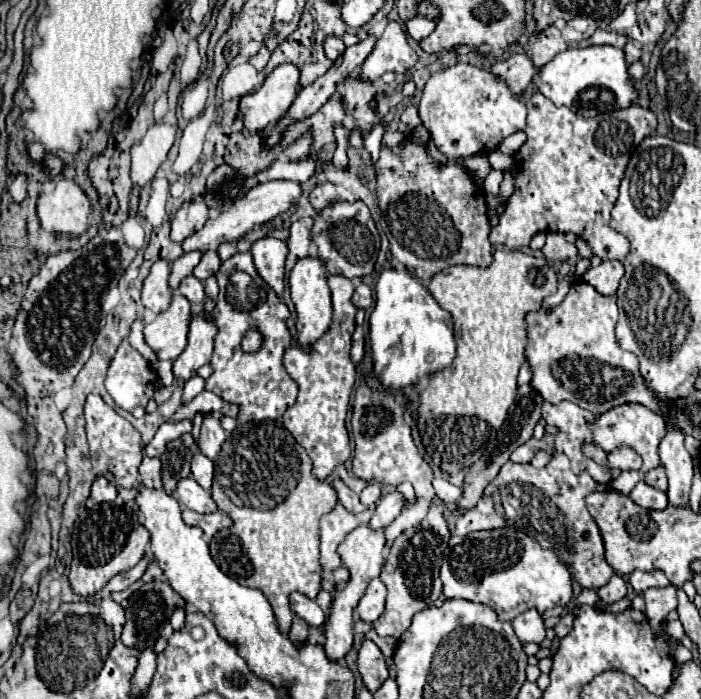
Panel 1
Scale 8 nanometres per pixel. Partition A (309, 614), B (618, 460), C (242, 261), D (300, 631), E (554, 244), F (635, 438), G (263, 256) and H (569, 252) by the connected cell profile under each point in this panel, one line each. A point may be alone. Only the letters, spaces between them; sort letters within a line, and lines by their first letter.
A
B
C
D
E H
F
G

